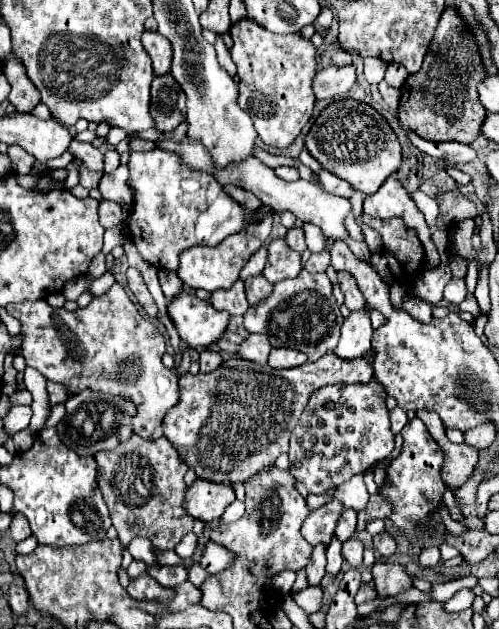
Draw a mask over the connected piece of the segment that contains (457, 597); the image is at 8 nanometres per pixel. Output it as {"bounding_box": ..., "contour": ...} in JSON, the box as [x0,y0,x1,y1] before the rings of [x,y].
{"bounding_box":[445,589,475,611],"contour":[[[461,589],[445,603],[445,609],[447,611],[463,611],[463,609],[469,609],[473,605],[473,601],[475,601],[475,593],[471,589]]]}

